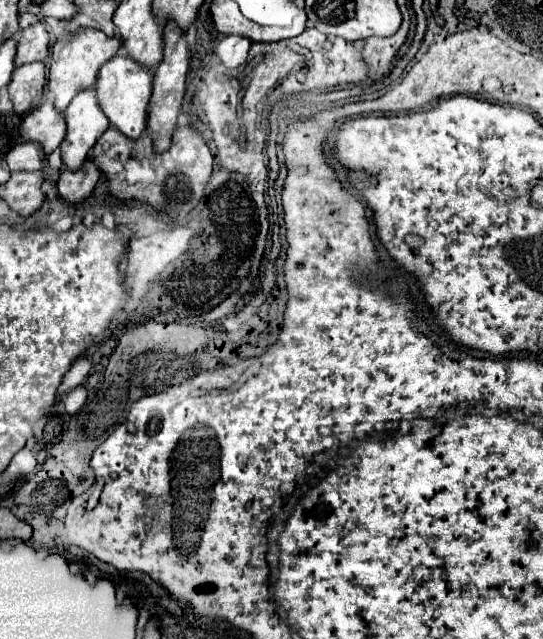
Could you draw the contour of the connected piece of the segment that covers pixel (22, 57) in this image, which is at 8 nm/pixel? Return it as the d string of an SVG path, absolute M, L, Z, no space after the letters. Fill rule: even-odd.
M40 21L28 29L22 31L22 39L18 41L18 53L16 53L16 67L24 63L44 61L48 57L48 41L50 35L46 31L46 25Z

